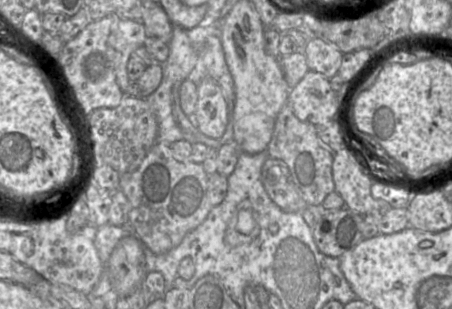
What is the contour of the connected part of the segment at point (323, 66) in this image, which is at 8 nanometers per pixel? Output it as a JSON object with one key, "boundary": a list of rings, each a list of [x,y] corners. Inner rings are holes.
{"boundary":[[[320,38],[310,39],[303,52],[311,71],[333,77],[338,72],[344,54],[335,46]]]}

